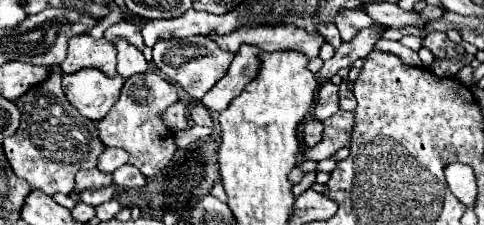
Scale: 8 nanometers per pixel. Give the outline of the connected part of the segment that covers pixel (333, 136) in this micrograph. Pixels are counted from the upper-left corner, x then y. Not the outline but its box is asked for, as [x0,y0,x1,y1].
[302,111,354,161]

